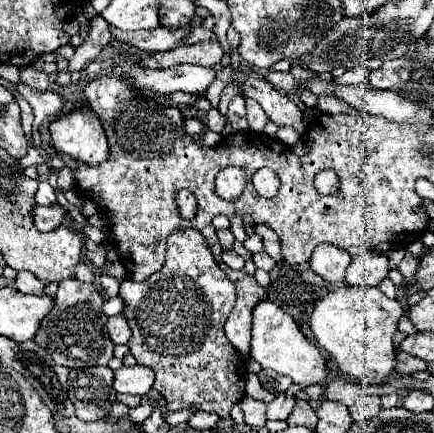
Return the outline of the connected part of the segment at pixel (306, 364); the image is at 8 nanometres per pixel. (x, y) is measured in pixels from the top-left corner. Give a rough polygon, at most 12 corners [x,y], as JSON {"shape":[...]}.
{"shape":[[277,304],[253,308],[251,358],[299,386],[327,364]]}

